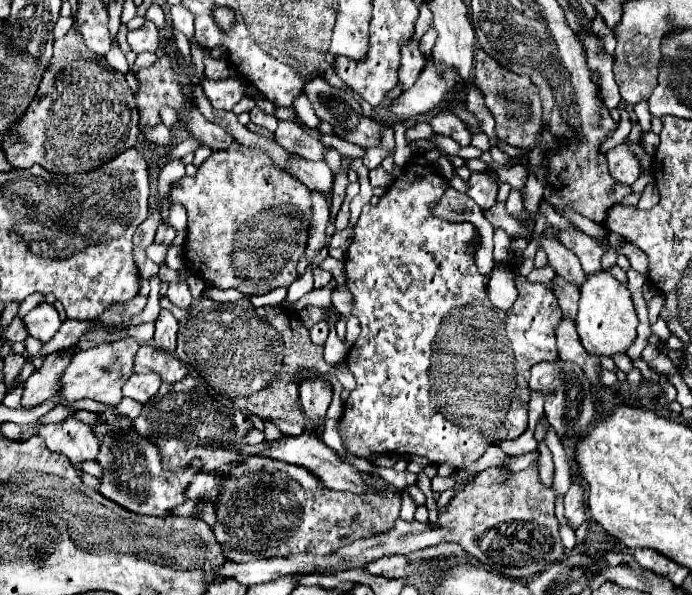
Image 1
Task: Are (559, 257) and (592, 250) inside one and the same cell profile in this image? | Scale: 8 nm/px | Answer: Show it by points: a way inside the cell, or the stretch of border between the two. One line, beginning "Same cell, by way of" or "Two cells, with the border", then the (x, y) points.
Two cells, with the border (557, 239), (580, 260), (580, 265), (587, 275)

